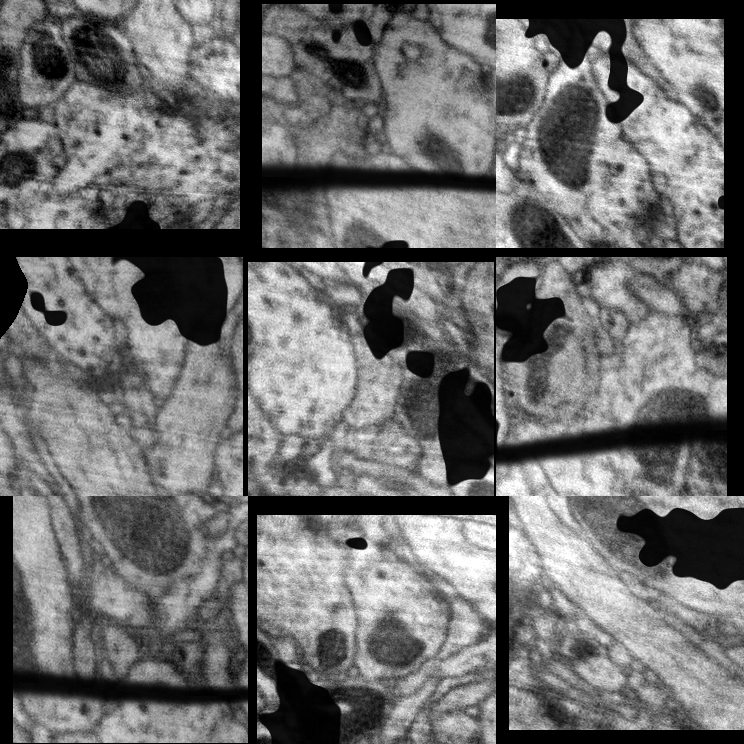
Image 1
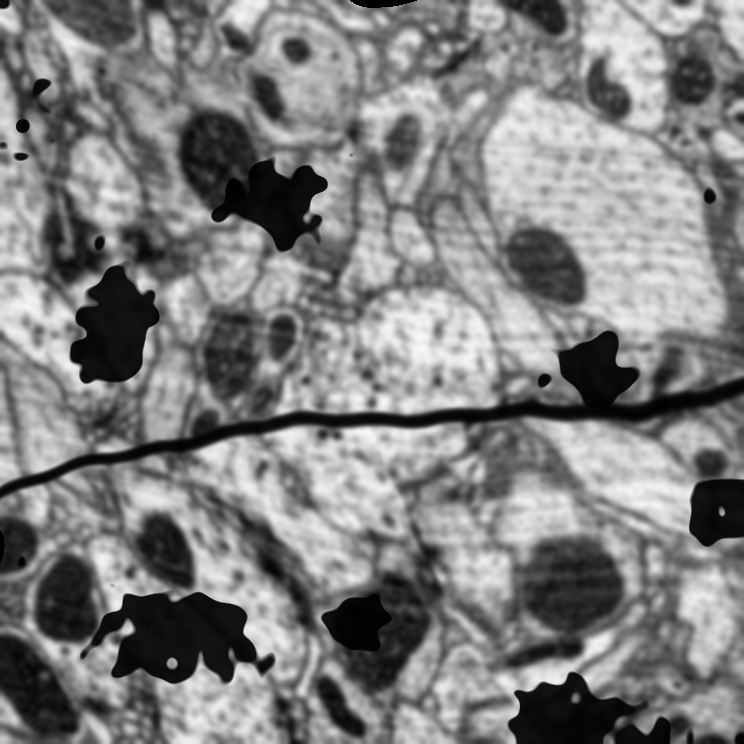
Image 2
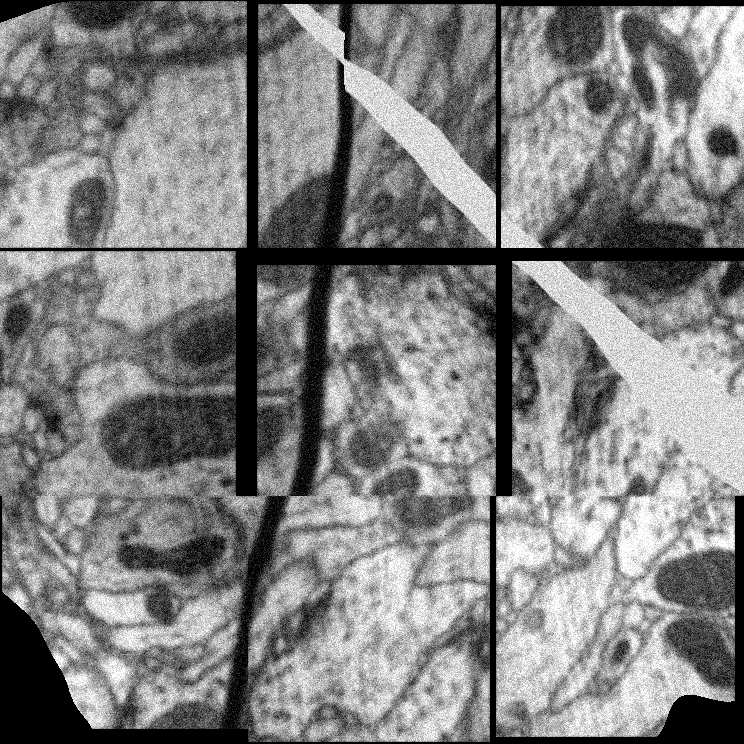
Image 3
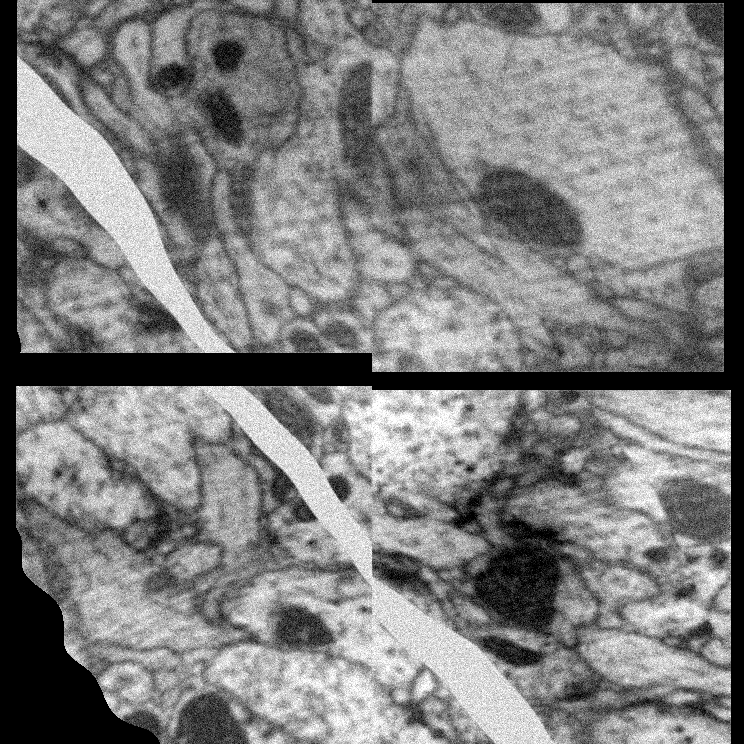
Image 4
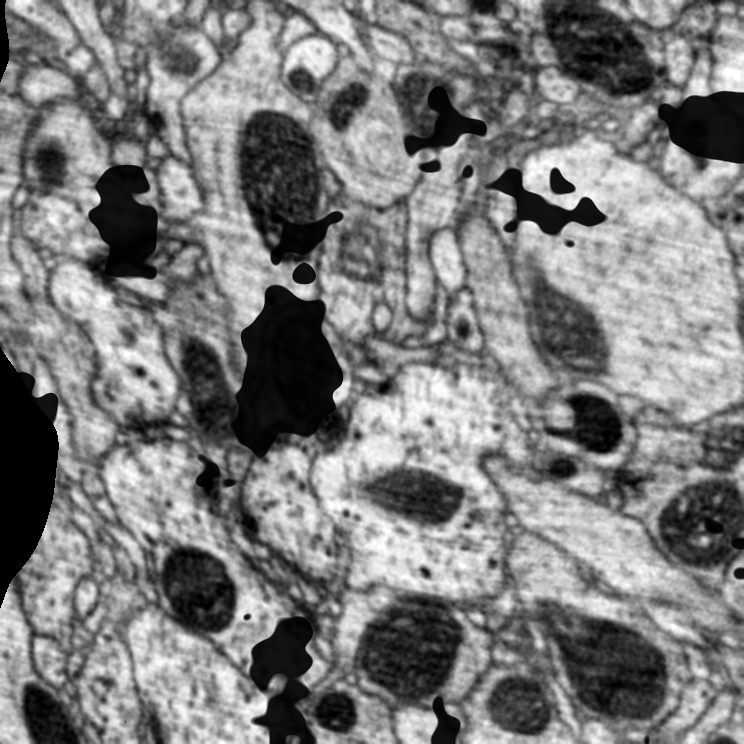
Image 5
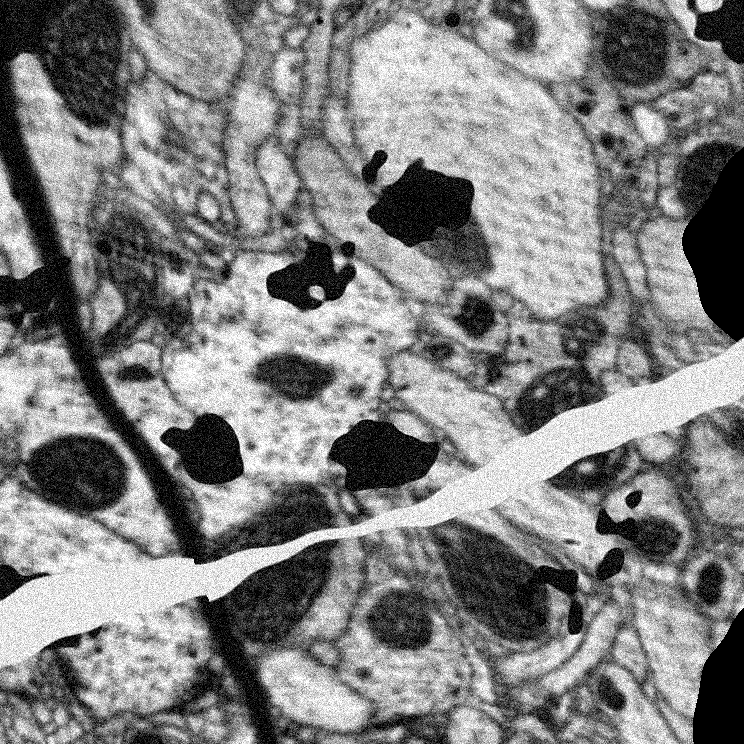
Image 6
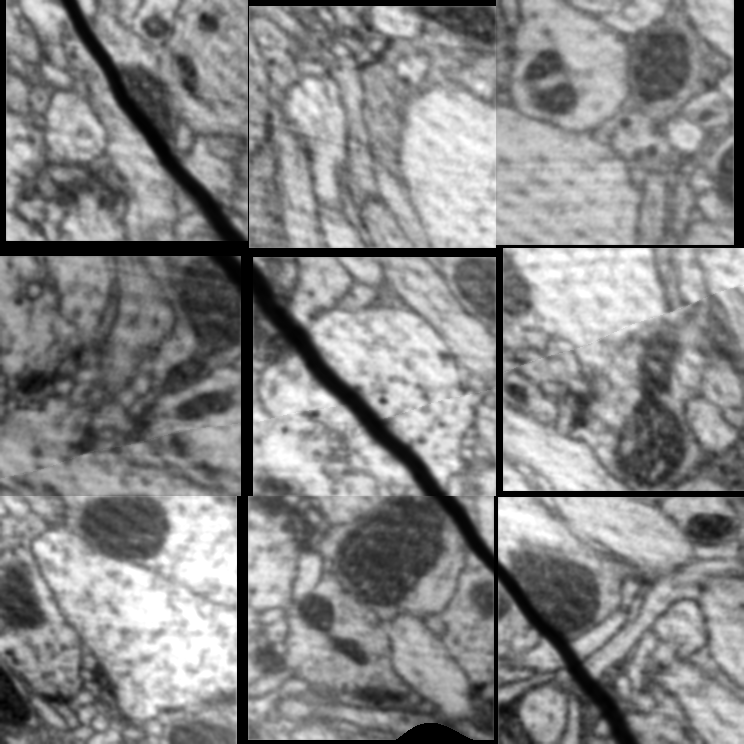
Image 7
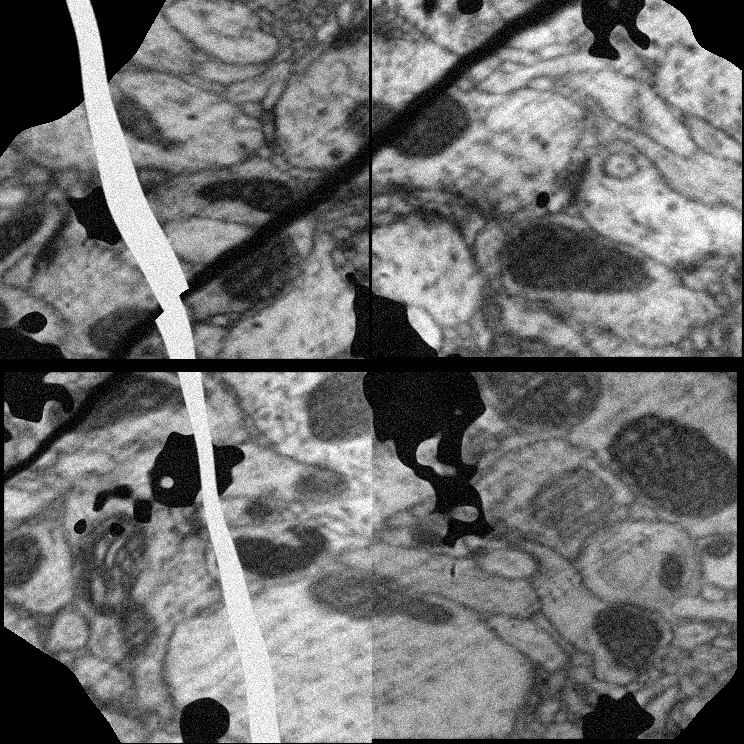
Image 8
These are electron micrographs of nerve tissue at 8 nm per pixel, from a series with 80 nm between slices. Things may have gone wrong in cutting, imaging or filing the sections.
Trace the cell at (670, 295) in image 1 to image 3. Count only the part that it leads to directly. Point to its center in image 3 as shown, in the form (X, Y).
(47, 508)

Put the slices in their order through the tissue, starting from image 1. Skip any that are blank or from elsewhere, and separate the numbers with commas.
1, 3, 4, 2, 7, 6, 5, 8

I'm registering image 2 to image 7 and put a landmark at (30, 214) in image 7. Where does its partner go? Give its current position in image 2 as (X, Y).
(56, 281)

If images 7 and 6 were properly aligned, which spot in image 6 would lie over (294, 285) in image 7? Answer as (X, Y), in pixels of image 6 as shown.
(223, 227)

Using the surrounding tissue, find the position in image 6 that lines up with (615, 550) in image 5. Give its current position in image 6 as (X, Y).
(470, 421)

